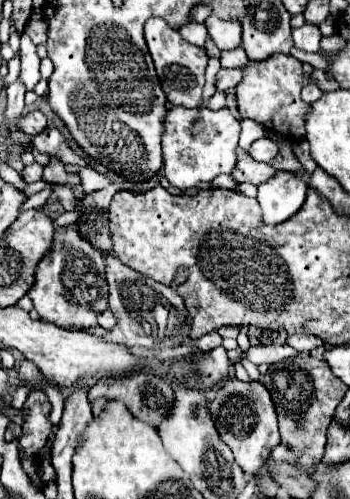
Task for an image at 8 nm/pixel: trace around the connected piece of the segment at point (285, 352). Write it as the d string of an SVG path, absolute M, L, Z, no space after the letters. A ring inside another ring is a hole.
M252 345L246 351L248 361L252 361L254 365L260 365L260 363L268 363L270 365L270 363L276 363L280 359L294 357L294 355L306 355L306 353L298 353L290 345Z

